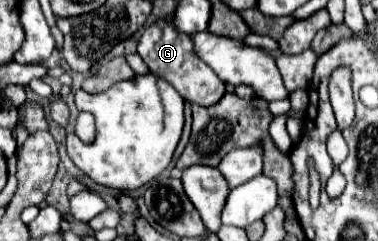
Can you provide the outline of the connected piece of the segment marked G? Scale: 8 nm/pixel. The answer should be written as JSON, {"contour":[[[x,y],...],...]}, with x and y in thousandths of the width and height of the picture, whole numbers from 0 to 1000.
{"contour":[[[415,79],[378,129],[362,187],[362,220],[389,261],[399,303],[447,336],[474,378],[474,394],[500,427],[553,444],[595,394],[595,344],[569,311],[569,295],[558,295],[558,278],[548,278],[548,261],[537,261],[516,228],[505,145],[479,145],[479,129],[463,129],[458,87],[447,79]]]}

